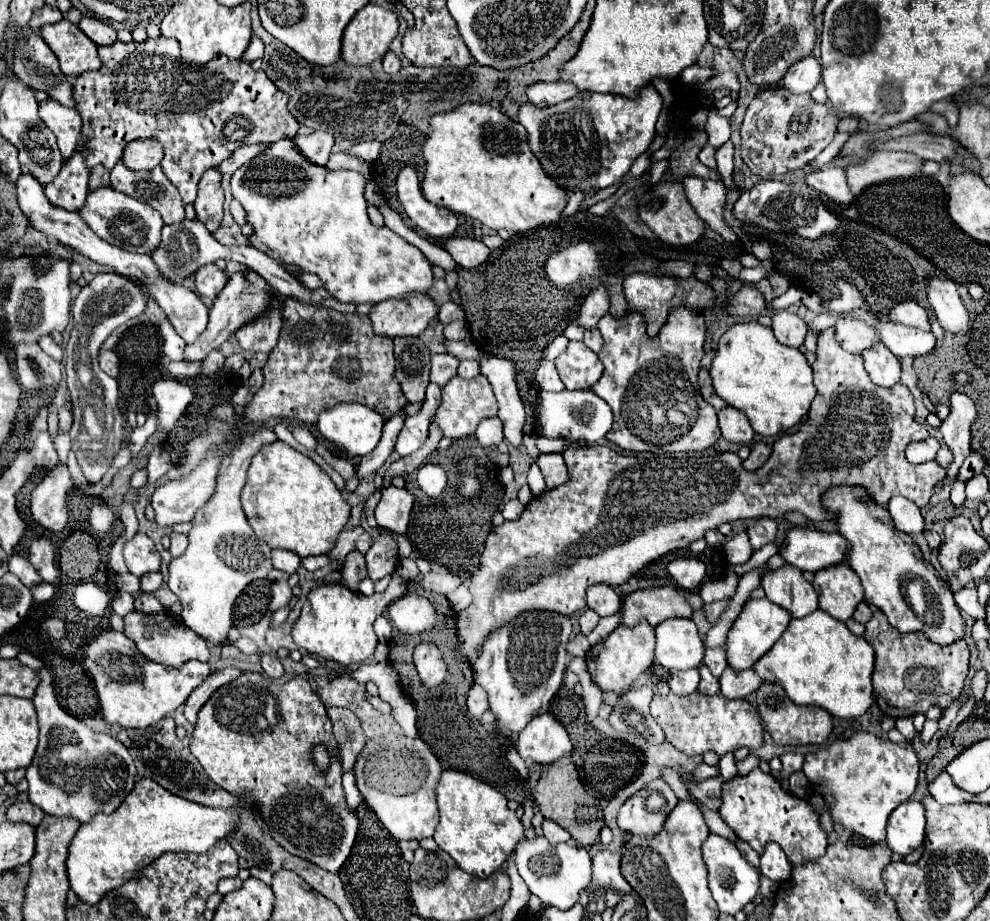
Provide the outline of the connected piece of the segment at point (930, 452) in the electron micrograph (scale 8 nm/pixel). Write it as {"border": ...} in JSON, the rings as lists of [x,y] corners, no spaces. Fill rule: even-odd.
{"border":[[[926,438],[920,442],[910,442],[906,448],[906,458],[912,464],[922,464],[936,458],[936,452],[940,448],[940,442],[936,438]]]}

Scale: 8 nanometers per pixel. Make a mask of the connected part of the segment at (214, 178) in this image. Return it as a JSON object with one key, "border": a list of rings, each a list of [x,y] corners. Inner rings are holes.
{"border":[[[208,168],[198,184],[198,198],[194,202],[198,220],[210,230],[214,232],[224,216],[224,190],[220,186],[220,178],[222,174],[218,172],[218,168]]]}

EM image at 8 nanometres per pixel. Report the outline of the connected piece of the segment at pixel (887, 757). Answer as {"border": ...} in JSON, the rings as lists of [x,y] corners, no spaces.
{"border":[[[856,732],[846,740],[832,742],[824,750],[806,754],[802,770],[814,792],[820,792],[832,806],[836,822],[868,840],[882,842],[888,816],[916,790],[920,766],[912,744],[902,746],[872,732]]]}

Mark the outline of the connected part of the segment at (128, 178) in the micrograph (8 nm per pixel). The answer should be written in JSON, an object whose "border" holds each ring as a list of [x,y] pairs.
{"border":[[[118,160],[112,168],[110,180],[118,192],[156,208],[166,224],[176,224],[186,218],[184,204],[176,192],[176,186],[164,176],[160,166],[156,166],[152,172],[134,172],[124,166],[122,160]]]}

